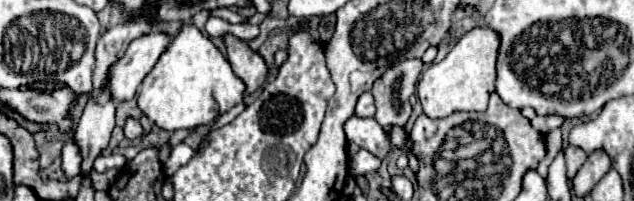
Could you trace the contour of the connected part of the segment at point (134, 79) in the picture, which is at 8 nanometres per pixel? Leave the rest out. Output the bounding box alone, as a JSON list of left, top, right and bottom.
[108,31,168,101]

